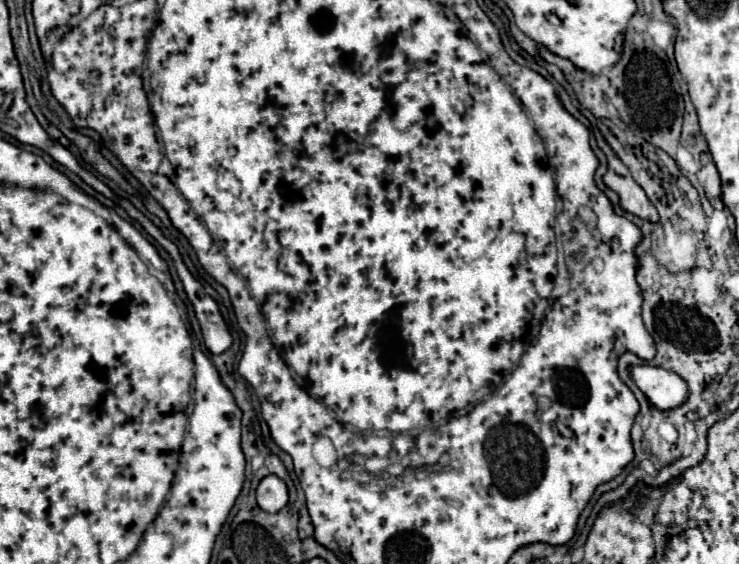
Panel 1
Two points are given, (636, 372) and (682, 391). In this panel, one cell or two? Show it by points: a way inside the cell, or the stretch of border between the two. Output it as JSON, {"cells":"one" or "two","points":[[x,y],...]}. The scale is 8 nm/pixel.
{"cells":"one","points":[[659,378]]}

